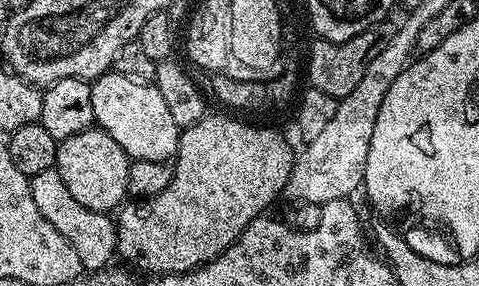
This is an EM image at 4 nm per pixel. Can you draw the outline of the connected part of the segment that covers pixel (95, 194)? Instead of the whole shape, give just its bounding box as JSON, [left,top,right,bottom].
[55,128,130,212]

